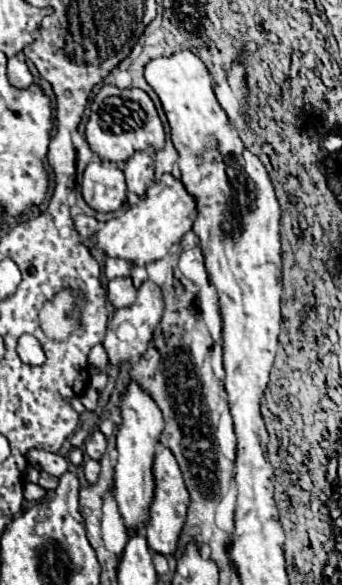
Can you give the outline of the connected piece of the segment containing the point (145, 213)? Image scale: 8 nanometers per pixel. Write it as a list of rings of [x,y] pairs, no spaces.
[[[176,177],[174,187],[148,187],[146,195],[134,207],[128,207],[124,213],[106,221],[96,233],[98,247],[106,255],[114,255],[136,265],[146,265],[150,261],[164,259],[170,247],[192,229],[196,215],[196,197],[190,195],[184,183]]]

